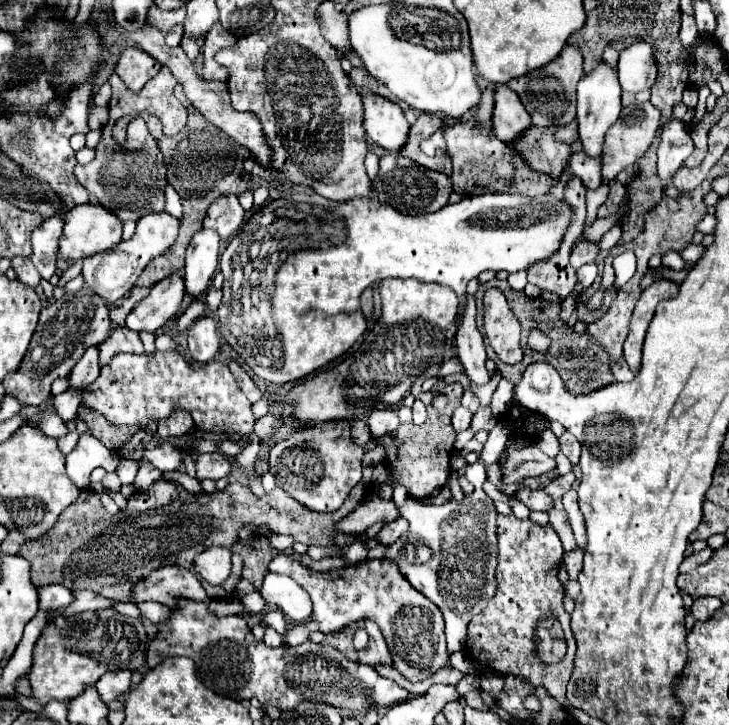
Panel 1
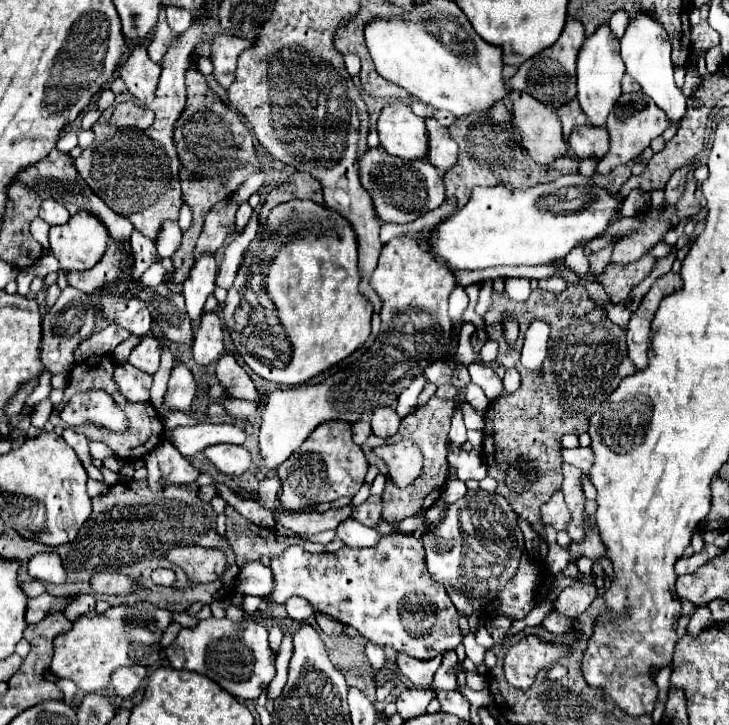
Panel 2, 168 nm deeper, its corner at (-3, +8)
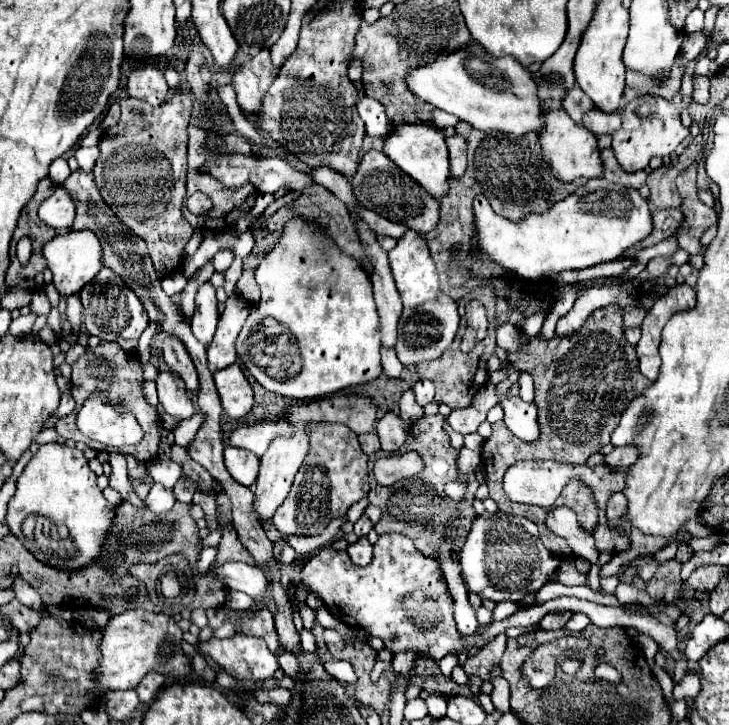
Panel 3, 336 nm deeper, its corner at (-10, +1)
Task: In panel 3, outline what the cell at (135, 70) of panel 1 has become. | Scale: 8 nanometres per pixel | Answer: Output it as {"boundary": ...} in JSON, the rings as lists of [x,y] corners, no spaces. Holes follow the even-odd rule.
{"boundary":[[[142,65],[128,77],[128,95],[154,107],[162,105],[162,101],[168,97],[168,91],[170,87],[164,79],[164,73],[152,65]]]}

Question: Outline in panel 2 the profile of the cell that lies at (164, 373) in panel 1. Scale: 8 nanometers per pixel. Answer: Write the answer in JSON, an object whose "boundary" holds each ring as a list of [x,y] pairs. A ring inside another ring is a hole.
{"boundary":[[[121,362],[115,366],[113,382],[117,384],[119,394],[127,402],[149,402],[153,374],[145,374],[143,370],[137,370],[133,364]]]}

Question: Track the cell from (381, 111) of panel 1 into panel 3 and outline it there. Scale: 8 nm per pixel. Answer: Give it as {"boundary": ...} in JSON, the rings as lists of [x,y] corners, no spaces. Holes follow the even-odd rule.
{"boundary":[[[404,125],[392,133],[384,141],[382,149],[404,173],[408,173],[426,193],[436,199],[442,199],[448,193],[448,179],[450,179],[450,161],[448,161],[448,147],[444,135],[432,125]]]}

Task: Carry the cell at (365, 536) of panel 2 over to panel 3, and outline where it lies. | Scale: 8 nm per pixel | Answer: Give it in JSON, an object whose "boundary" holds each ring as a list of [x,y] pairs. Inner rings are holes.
{"boundary":[[[360,537],[356,543],[352,543],[352,545],[348,547],[348,555],[350,555],[350,559],[352,559],[356,565],[364,567],[364,565],[368,565],[368,563],[372,561],[372,545],[368,543],[366,537]]]}

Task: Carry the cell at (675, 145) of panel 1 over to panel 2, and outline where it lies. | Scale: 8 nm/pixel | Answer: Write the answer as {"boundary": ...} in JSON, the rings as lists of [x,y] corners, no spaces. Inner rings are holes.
{"boundary":[[[637,16],[635,20],[631,20],[621,40],[621,58],[627,66],[627,74],[639,82],[641,90],[655,100],[655,104],[667,114],[669,124],[675,126],[685,116],[687,98],[673,82],[675,68],[671,62],[671,44],[665,28],[651,16]]]}

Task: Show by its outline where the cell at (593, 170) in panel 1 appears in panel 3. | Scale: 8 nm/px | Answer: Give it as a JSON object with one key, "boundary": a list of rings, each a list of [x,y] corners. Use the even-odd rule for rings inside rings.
{"boundary":[[[592,107],[584,117],[582,117],[582,125],[586,129],[590,129],[594,135],[602,135],[602,133],[614,133],[616,129],[620,129],[620,115],[622,115],[622,107],[616,109],[616,113],[604,113],[596,107]]]}

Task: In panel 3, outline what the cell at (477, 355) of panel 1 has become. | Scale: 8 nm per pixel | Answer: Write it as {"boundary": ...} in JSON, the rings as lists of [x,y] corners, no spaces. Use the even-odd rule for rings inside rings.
{"boundary":[[[519,371],[512,372],[508,379],[498,383],[498,391],[502,395],[500,403],[504,407],[504,423],[506,427],[524,443],[536,443],[540,439],[540,427],[538,427],[538,409],[534,403],[526,403],[520,397],[506,397],[508,387],[519,377]]]}

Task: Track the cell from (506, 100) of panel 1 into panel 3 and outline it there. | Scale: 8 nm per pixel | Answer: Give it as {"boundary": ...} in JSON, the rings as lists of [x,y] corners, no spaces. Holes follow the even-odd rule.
{"boundary":[[[548,109],[546,111],[546,129],[540,135],[540,145],[542,145],[542,155],[544,161],[550,165],[552,173],[564,181],[572,183],[574,179],[594,179],[602,177],[602,159],[600,159],[600,149],[596,143],[596,137],[584,125],[578,125],[570,119],[570,115],[564,109]]]}

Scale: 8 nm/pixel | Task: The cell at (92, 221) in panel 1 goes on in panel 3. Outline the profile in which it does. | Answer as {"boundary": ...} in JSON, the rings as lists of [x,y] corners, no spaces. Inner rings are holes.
{"boundary":[[[72,231],[68,235],[56,235],[52,241],[48,241],[42,249],[42,255],[46,259],[46,267],[52,271],[52,281],[56,291],[62,297],[70,297],[78,293],[88,281],[94,279],[94,275],[102,267],[100,259],[100,241],[92,231]]]}

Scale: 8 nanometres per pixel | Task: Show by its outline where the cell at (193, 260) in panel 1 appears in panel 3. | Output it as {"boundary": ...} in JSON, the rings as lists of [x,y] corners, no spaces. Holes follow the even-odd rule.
{"boundary":[[[204,283],[200,287],[200,293],[196,295],[196,311],[190,319],[190,327],[194,337],[202,345],[210,345],[216,325],[218,325],[218,307],[216,307],[216,289],[210,283]]]}

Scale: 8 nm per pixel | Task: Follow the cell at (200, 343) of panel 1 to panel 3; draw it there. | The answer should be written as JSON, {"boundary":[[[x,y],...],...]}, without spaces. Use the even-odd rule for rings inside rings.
{"boundary":[[[232,293],[226,299],[226,309],[220,315],[214,341],[208,345],[208,369],[212,373],[230,367],[236,361],[236,337],[246,321],[246,311],[238,305],[248,305],[240,293]]]}

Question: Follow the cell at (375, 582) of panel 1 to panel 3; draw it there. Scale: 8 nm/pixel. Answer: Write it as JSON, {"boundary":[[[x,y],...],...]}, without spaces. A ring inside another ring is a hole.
{"boundary":[[[386,533],[380,537],[380,541],[374,545],[374,561],[366,567],[358,567],[350,561],[346,551],[336,551],[332,547],[320,549],[318,555],[312,555],[308,563],[302,569],[304,585],[318,593],[328,607],[328,611],[338,617],[340,621],[348,625],[358,625],[372,633],[374,637],[380,637],[384,645],[392,651],[404,651],[414,649],[428,651],[432,659],[442,659],[448,653],[458,653],[462,647],[484,647],[488,639],[496,637],[498,633],[504,633],[508,627],[530,627],[538,625],[538,621],[550,613],[548,603],[534,605],[524,611],[516,611],[512,617],[492,623],[488,631],[482,635],[472,637],[460,637],[456,631],[454,615],[450,613],[450,591],[446,585],[446,579],[440,571],[440,565],[434,559],[424,557],[408,537],[400,533]],[[416,593],[424,593],[424,607],[410,605],[408,599]]]}

